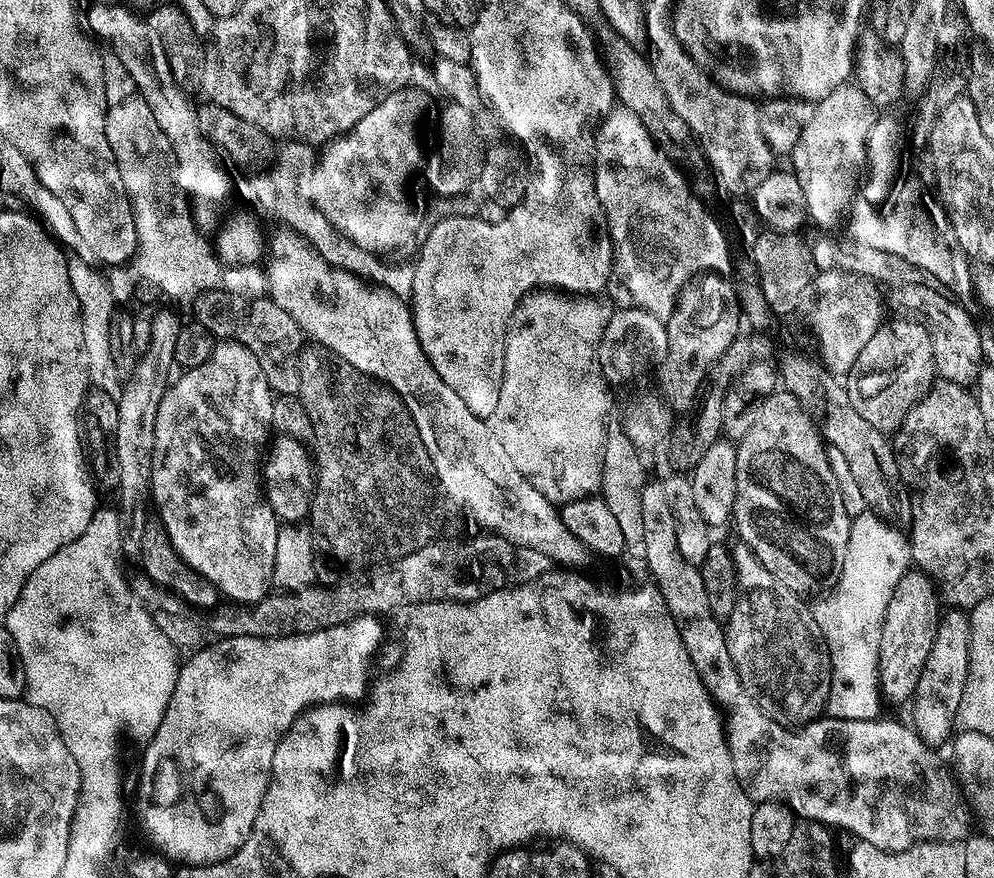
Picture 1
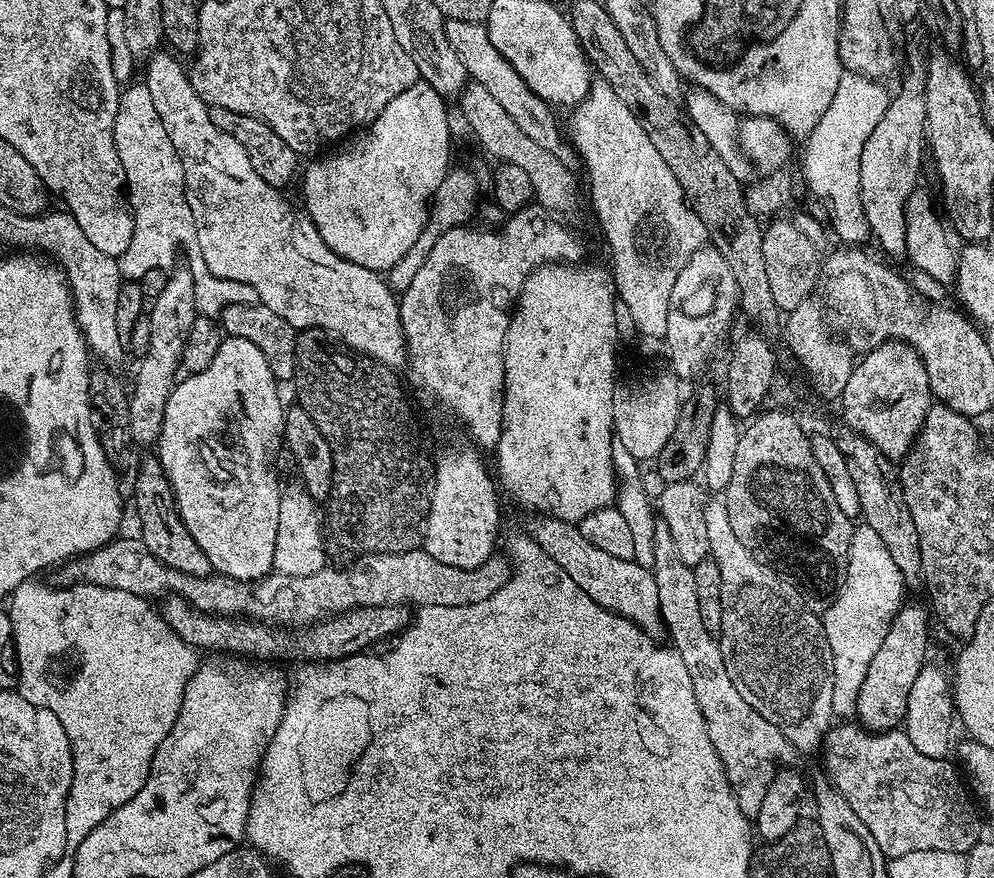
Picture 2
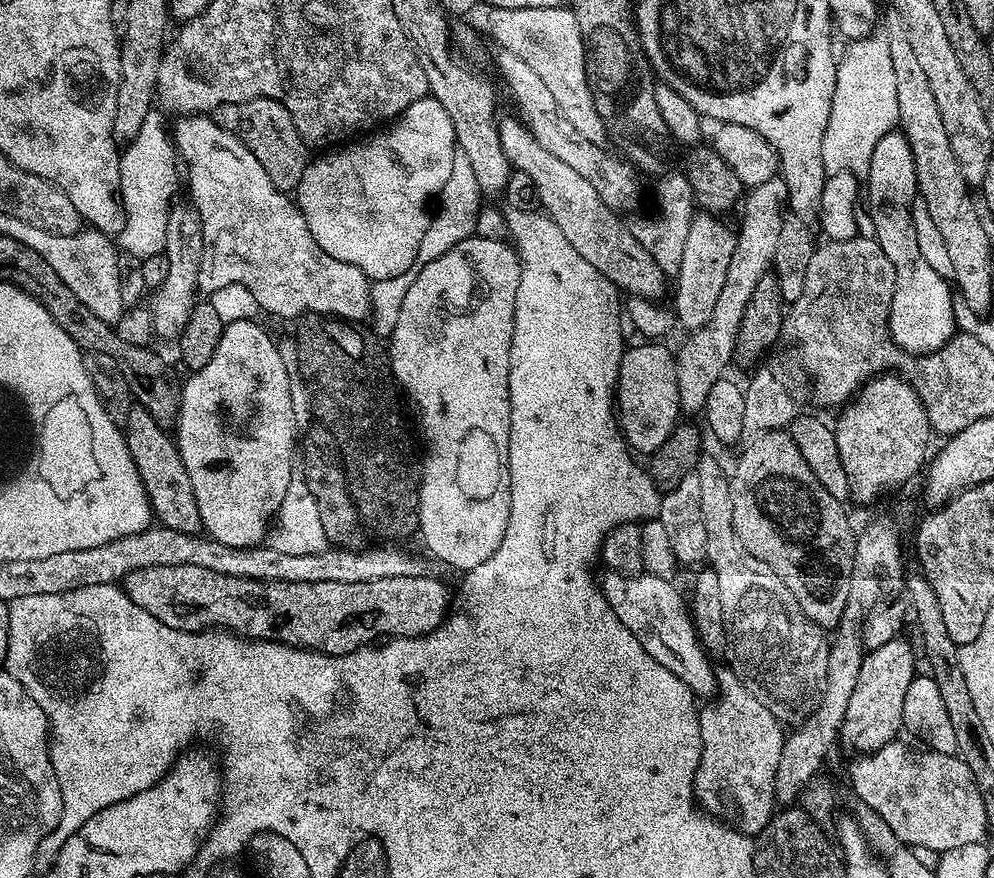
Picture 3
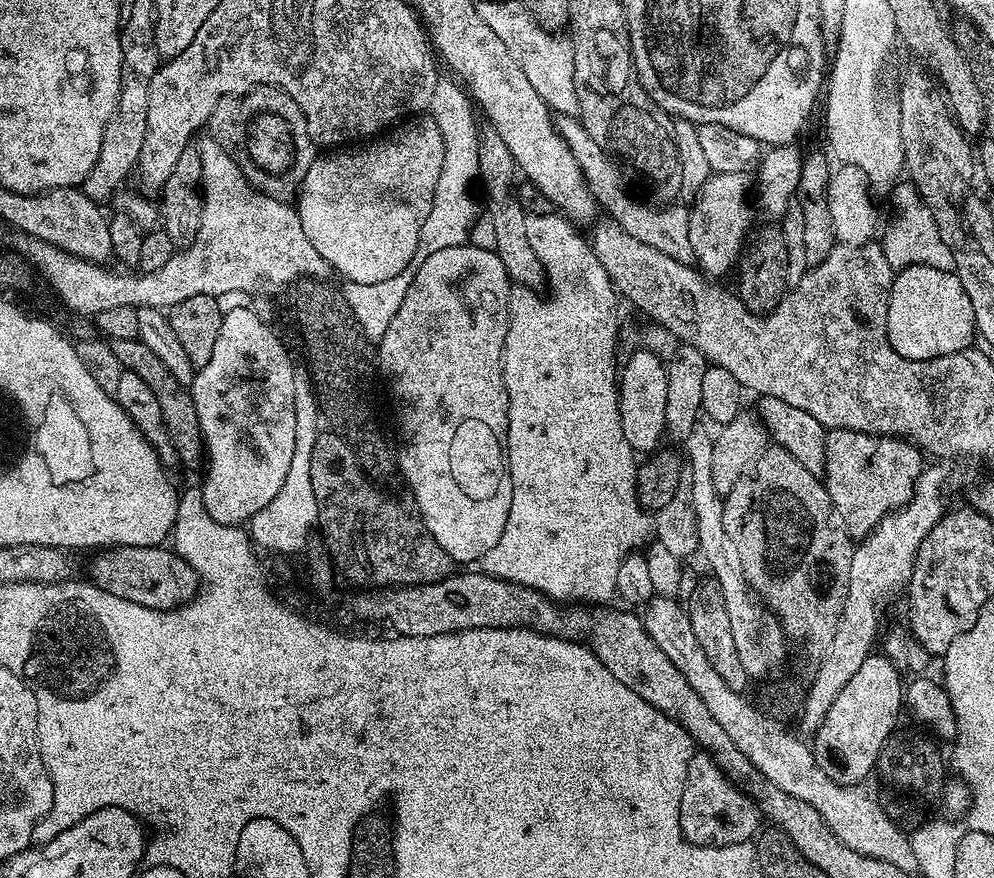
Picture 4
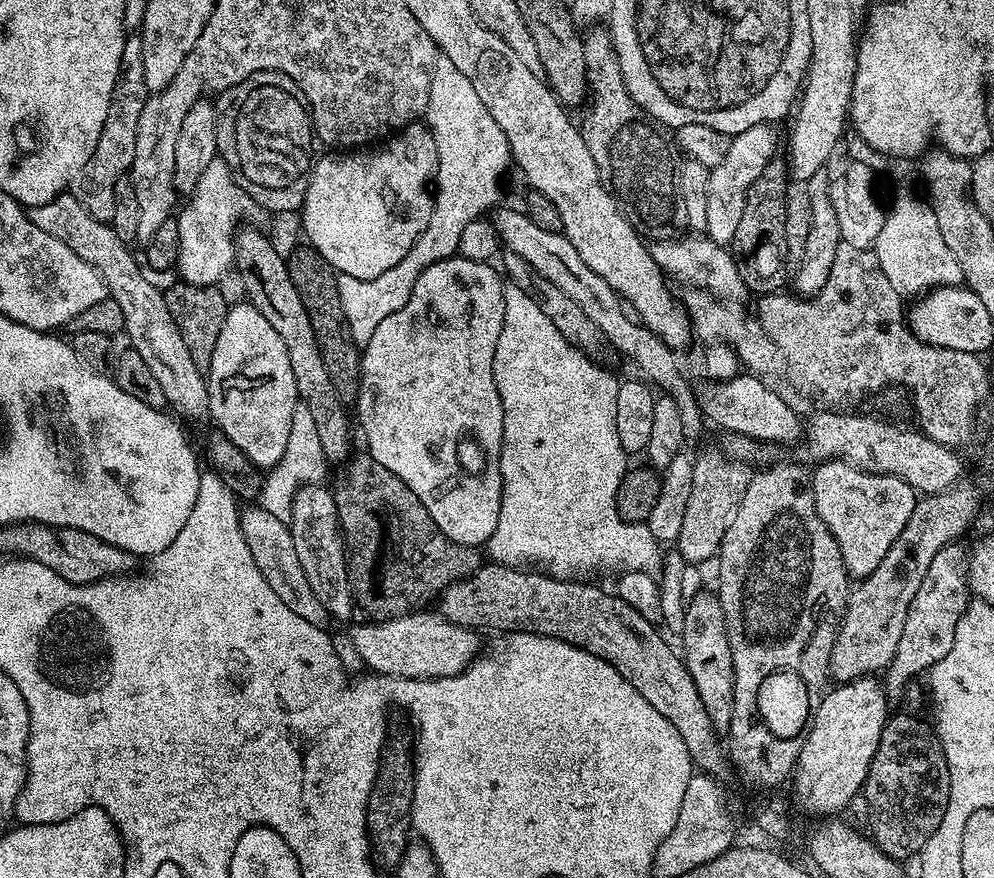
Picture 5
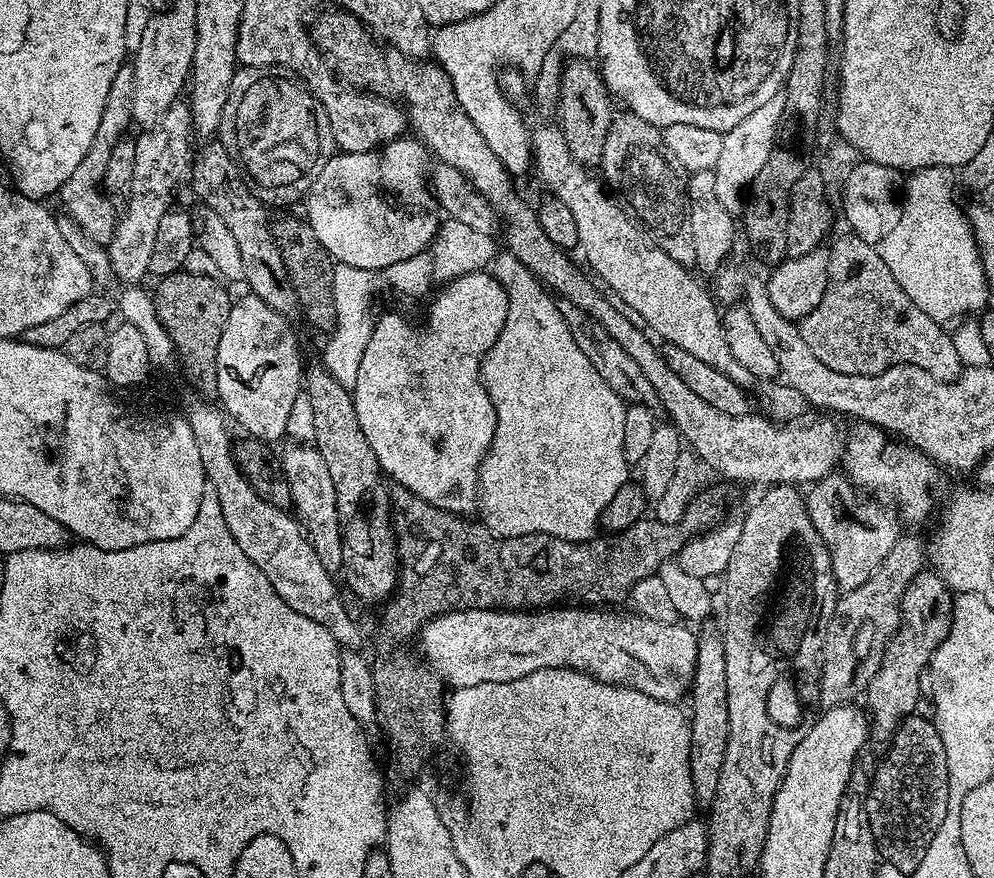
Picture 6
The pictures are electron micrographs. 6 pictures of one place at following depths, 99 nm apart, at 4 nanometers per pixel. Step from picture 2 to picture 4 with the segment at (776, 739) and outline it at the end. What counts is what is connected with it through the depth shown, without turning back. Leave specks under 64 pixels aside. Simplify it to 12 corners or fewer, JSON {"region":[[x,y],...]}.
{"region":[[703,750],[686,766],[684,839],[749,843],[756,801]]}

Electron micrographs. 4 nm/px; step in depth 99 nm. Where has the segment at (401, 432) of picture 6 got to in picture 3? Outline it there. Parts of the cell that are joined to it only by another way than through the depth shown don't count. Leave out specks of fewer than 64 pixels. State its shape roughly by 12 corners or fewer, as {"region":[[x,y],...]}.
{"region":[[520,260],[419,265],[386,344],[420,411],[420,516],[452,570],[510,519]]}

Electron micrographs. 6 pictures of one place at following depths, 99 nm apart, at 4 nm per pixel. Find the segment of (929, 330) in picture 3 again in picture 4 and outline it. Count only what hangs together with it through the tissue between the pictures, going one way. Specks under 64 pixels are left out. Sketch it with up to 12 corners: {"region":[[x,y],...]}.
{"region":[[953,271],[895,273],[887,336],[912,361],[971,347],[974,308]]}

